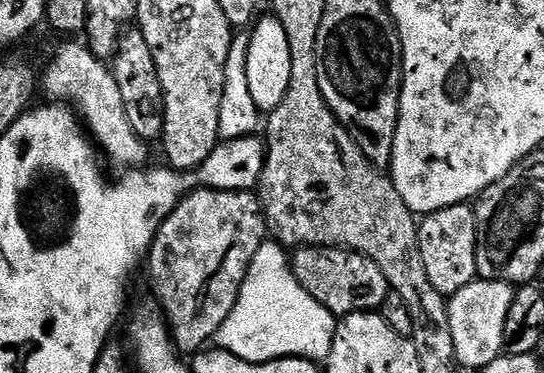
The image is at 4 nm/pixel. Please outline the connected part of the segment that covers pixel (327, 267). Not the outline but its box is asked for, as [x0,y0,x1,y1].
[291,247,390,318]

